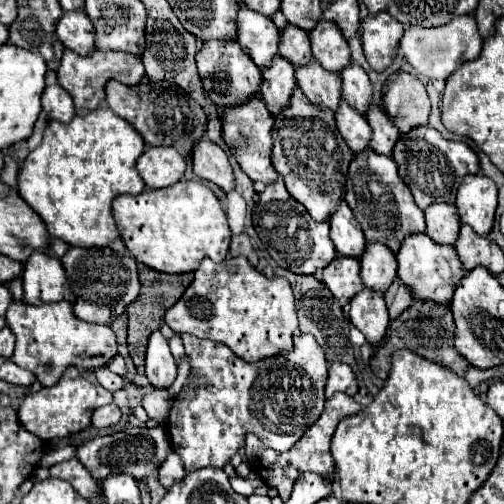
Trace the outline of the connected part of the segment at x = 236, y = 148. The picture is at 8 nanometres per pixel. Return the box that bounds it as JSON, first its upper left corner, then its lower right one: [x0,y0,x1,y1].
[222,94,278,184]

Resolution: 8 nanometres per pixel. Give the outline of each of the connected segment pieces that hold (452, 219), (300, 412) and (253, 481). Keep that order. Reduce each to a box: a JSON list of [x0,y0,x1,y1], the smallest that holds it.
[[426,204,460,244],[168,334,328,472],[230,474,264,496]]

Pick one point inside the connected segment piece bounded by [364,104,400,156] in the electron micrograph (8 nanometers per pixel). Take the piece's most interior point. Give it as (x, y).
(384, 134)

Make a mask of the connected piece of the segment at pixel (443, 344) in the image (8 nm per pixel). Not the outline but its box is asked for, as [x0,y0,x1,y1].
[370,298,468,380]

